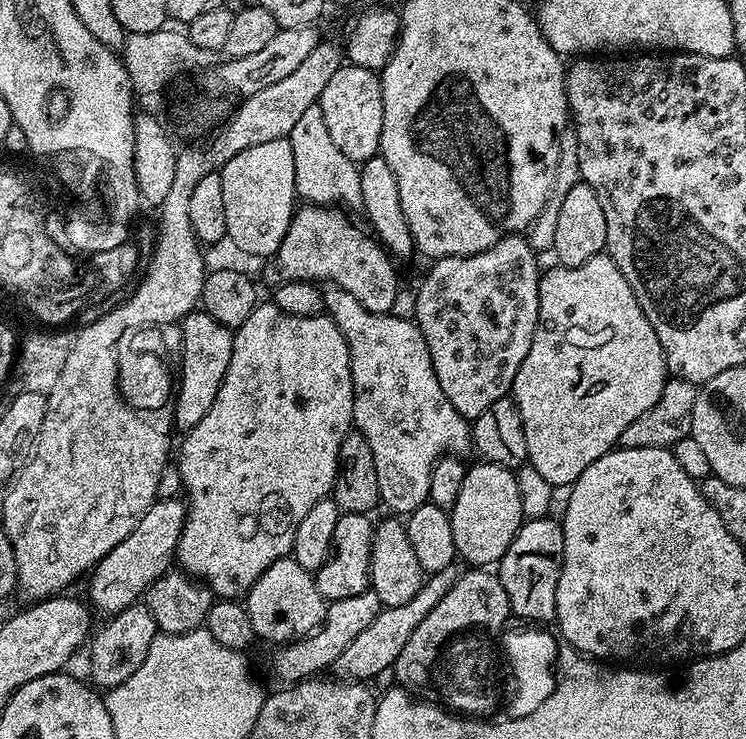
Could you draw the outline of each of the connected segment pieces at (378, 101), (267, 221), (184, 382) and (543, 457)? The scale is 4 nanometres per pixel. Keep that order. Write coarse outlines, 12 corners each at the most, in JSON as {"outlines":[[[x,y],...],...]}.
{"outlines":[[[345,63],[318,101],[347,158],[380,150],[382,86],[371,68]],[[287,138],[219,169],[227,239],[275,256],[298,207]],[[208,312],[182,321],[174,424],[188,433],[214,406],[233,329]],[[611,256],[540,277],[510,396],[560,490],[658,402],[662,342]]]}

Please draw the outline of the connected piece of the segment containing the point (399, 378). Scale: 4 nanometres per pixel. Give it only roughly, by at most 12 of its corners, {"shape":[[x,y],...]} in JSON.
{"shape":[[336,284],[352,422],[380,504],[413,512],[472,448],[418,325]]}

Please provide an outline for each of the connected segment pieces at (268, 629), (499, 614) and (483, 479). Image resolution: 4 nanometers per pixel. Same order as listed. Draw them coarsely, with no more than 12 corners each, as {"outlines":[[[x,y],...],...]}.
{"outlines":[[[291,558],[254,582],[246,607],[272,646],[312,635],[328,604]],[[464,570],[418,622],[394,665],[419,690],[436,644],[464,624],[510,620],[492,570]],[[471,465],[457,557],[499,565],[526,519],[515,471]]]}

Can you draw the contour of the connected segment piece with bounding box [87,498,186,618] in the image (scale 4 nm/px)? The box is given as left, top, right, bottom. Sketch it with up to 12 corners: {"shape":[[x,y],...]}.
{"shape":[[183,499],[159,500],[91,569],[91,607],[116,616],[173,567]]}

